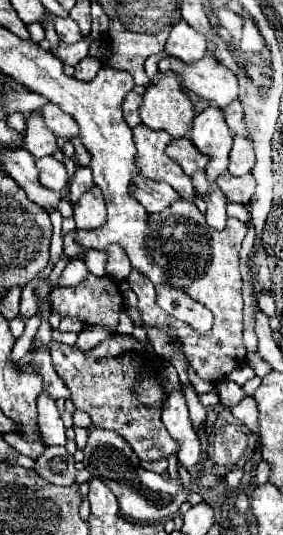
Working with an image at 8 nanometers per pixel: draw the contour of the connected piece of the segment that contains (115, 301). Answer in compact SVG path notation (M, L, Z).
M89 274L79 286L75 288L53 288L51 292L51 308L61 318L71 316L77 318L83 326L101 326L109 332L117 332L119 326L119 314L123 310L123 294L119 290L119 284L113 282L109 276L93 276Z

